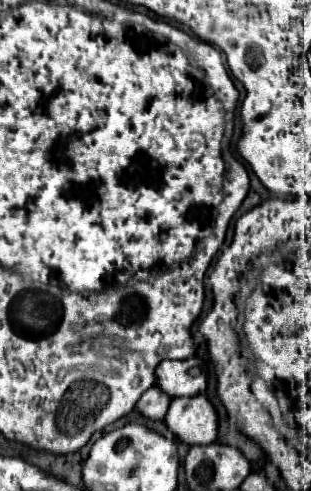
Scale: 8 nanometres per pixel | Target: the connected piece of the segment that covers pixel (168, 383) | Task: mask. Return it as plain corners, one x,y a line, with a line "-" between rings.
190,359
162,361
156,369
156,385
170,397
194,397
206,391
208,375
190,375

